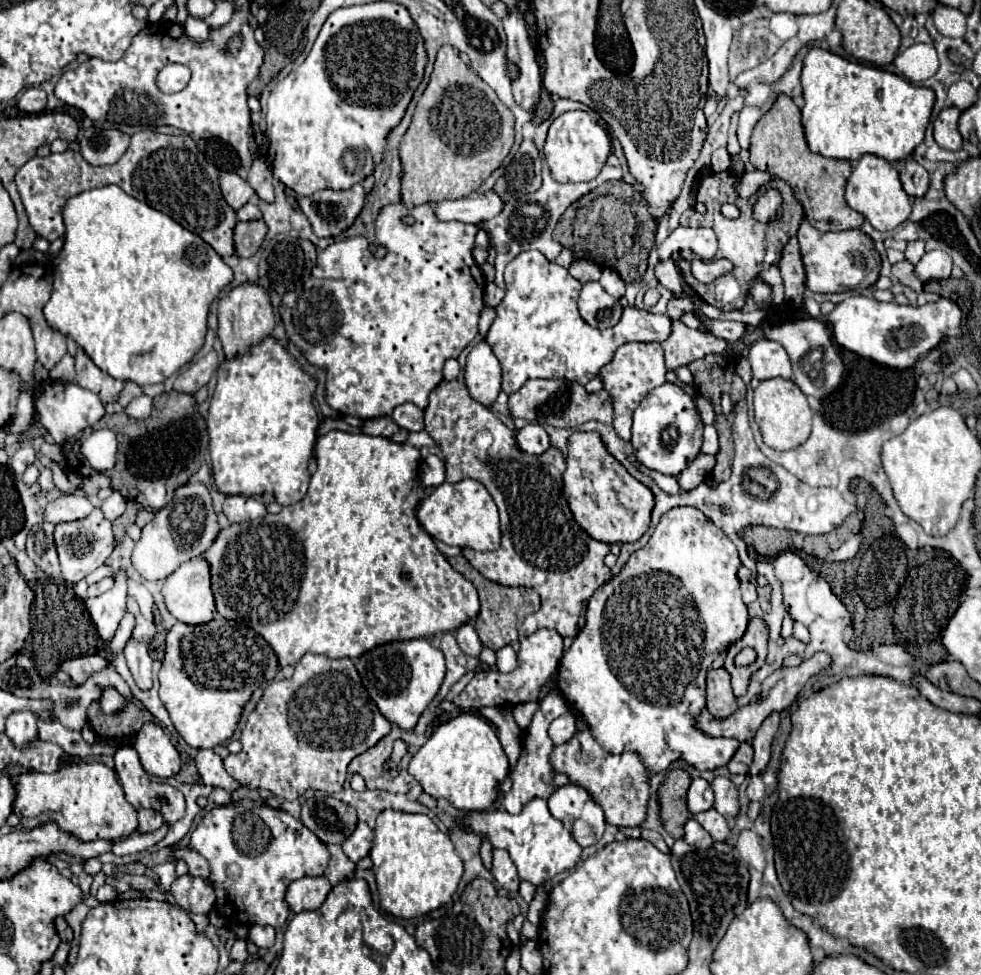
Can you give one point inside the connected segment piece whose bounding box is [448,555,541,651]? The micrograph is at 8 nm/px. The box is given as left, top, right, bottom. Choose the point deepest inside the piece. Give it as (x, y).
(502, 608)

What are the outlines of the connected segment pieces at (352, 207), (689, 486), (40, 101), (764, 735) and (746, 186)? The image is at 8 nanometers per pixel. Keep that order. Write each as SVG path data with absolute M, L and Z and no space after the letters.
M360 183L346 191L322 189L298 201L304 215L310 219L318 237L336 237L354 223L364 203L364 189Z
M698 455L688 467L686 471L682 471L676 479L678 479L678 485L682 491L692 491L696 489L714 469L714 463L716 463L716 458L713 455Z
M28 87L20 99L18 109L24 113L40 113L46 109L46 93L40 87Z
M772 713L770 717L764 719L764 723L760 725L760 729L756 731L756 737L752 741L752 747L754 747L754 763L750 765L750 771L748 775L762 775L768 761L770 761L770 745L772 745L772 739L774 739L774 733L778 729L778 719L780 715L778 713Z
M744 171L742 175L738 175L736 179L736 193L744 199L752 197L760 185L770 181L770 173L766 171Z

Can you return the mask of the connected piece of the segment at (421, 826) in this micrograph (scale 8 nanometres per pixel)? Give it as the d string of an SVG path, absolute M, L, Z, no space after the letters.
M382 811L376 819L370 859L382 911L402 919L420 917L446 905L462 877L462 859L450 837L442 833L430 817L418 813Z

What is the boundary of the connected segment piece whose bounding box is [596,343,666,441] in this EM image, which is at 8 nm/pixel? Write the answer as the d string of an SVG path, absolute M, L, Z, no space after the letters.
M624 343L620 349L616 349L614 359L604 365L598 375L604 383L604 391L610 395L614 405L614 431L620 439L630 441L630 429L632 429L632 413L636 405L658 385L666 381L666 365L664 365L664 353L660 343Z

